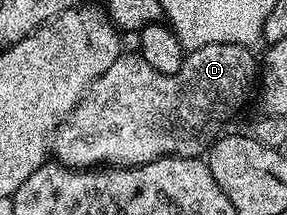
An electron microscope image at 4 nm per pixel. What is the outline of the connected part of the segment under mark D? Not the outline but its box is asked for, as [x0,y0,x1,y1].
[53,42,257,170]

